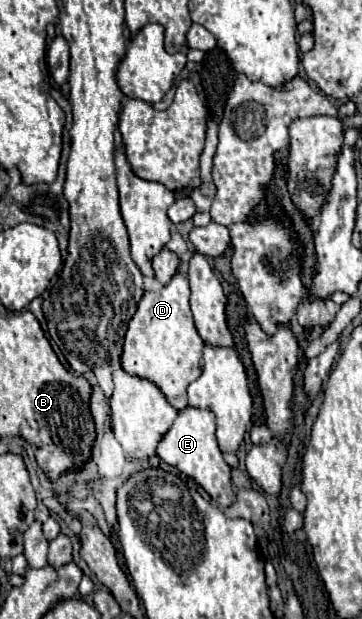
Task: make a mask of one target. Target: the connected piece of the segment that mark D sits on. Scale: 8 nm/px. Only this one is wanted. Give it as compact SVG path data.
M176 271L168 285L160 285L155 278L144 277L144 290L138 309L128 323L122 367L132 375L156 383L172 407L184 409L188 405L186 387L198 379L202 371L204 347L188 305L188 277L182 271Z

